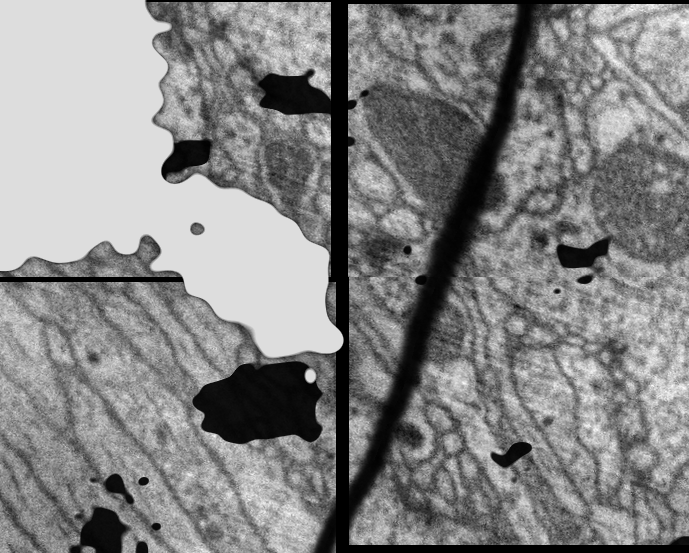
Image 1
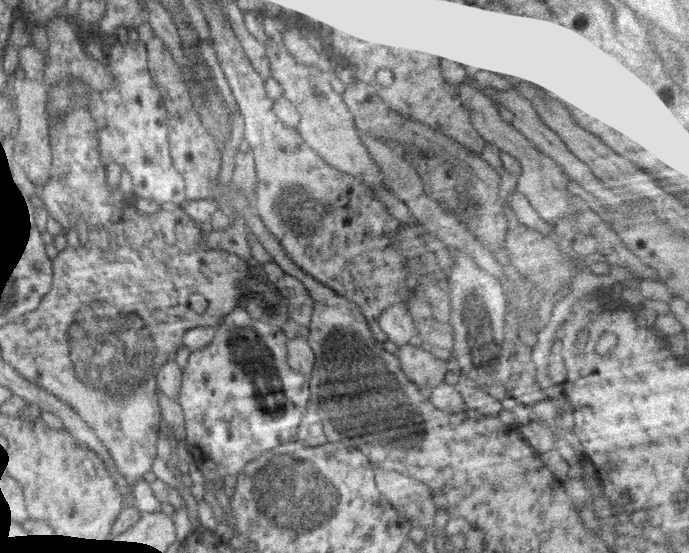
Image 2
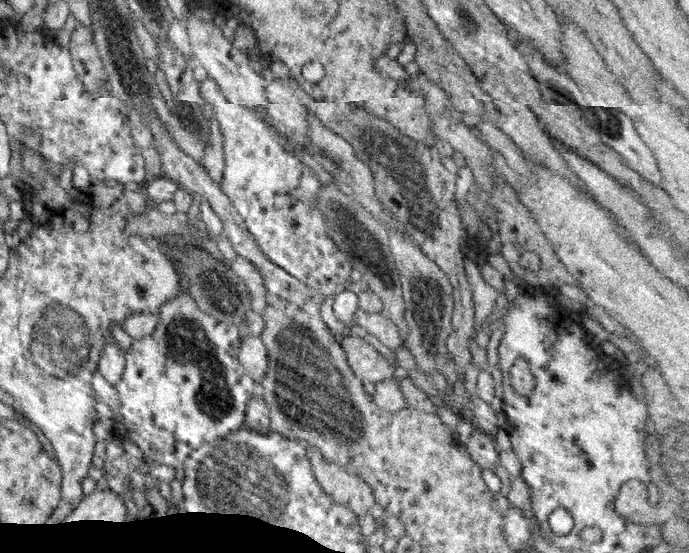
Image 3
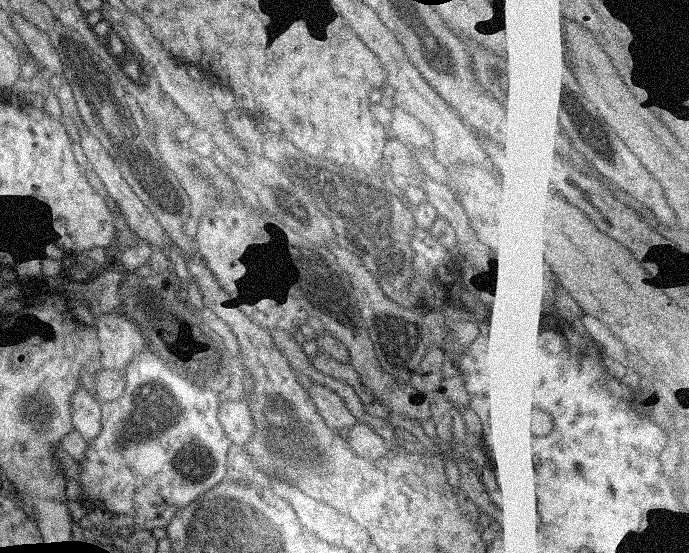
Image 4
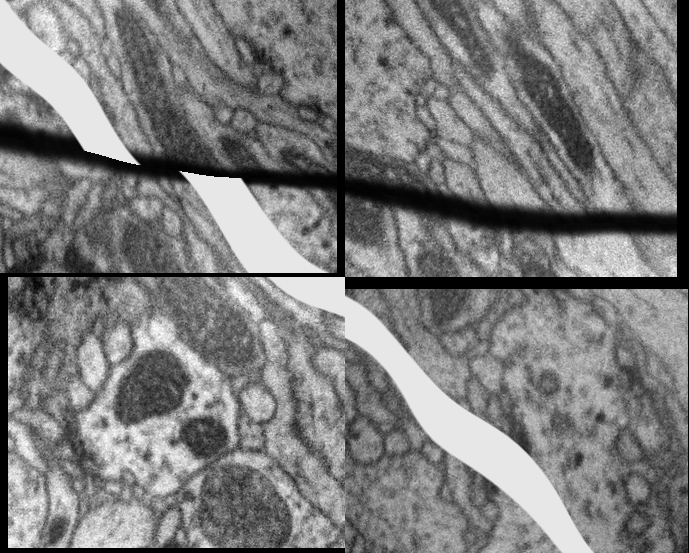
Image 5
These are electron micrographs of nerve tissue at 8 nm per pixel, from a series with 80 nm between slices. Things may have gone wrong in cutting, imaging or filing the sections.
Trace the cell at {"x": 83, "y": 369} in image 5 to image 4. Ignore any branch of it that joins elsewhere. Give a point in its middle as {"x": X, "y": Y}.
{"x": 86, "y": 410}

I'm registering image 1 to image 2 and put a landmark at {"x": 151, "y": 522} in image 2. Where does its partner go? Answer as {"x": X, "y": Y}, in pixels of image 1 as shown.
{"x": 604, "y": 28}

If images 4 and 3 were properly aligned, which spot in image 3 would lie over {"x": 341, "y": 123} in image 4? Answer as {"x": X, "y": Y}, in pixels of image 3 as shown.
{"x": 358, "y": 75}

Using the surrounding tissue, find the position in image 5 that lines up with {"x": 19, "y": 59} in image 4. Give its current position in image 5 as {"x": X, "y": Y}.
{"x": 70, "y": 29}

